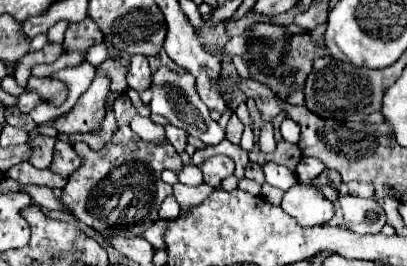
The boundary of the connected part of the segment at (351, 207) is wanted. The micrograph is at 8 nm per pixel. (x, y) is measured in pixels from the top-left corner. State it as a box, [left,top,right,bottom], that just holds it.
[342,194,386,234]

